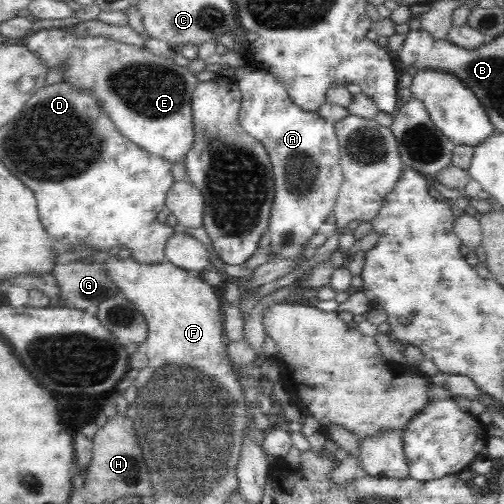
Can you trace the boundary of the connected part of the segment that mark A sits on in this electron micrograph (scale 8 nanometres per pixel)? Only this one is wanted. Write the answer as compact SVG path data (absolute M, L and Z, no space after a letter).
M243 66L236 70L242 92L240 126L262 143L273 170L275 199L269 220L271 251L275 258L294 258L306 251L304 242L308 242L308 238L326 223L343 183L334 124L324 120L316 111L296 107L273 73L257 66Z

